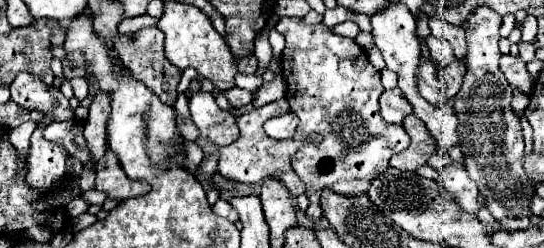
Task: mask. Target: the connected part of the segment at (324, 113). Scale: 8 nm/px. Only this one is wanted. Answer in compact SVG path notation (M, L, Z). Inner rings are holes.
M281 18L275 26L283 36L285 36L285 50L281 54L281 68L283 76L289 84L287 88L287 100L291 110L299 116L299 126L295 132L293 140L303 142L305 136L319 132L325 136L321 144L301 144L301 148L291 156L291 166L297 172L297 176L307 184L307 198L309 198L309 208L307 208L307 218L309 220L319 220L323 218L323 210L319 204L319 196L325 188L341 194L341 196L359 196L365 194L369 184L389 168L391 156L403 152L409 146L409 136L403 130L403 126L387 124L383 122L379 114L379 96L383 94L383 84L381 84L381 74L379 70L373 68L373 64L367 60L367 52L357 46L355 40L333 34L325 24L309 26L303 24L299 18Z

